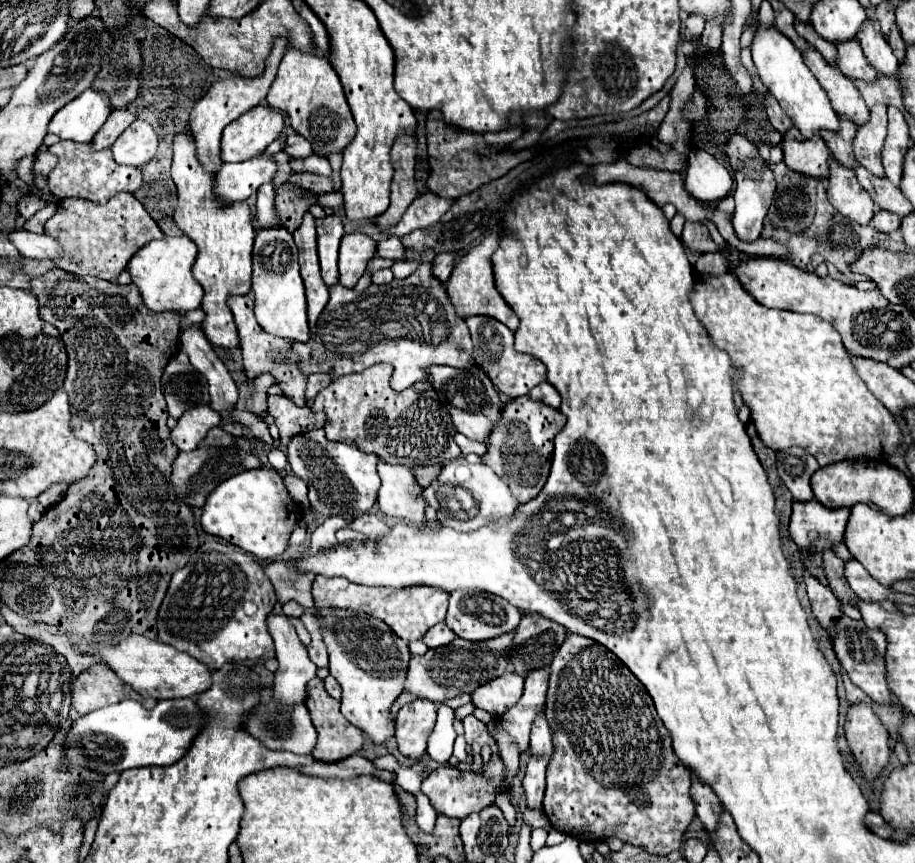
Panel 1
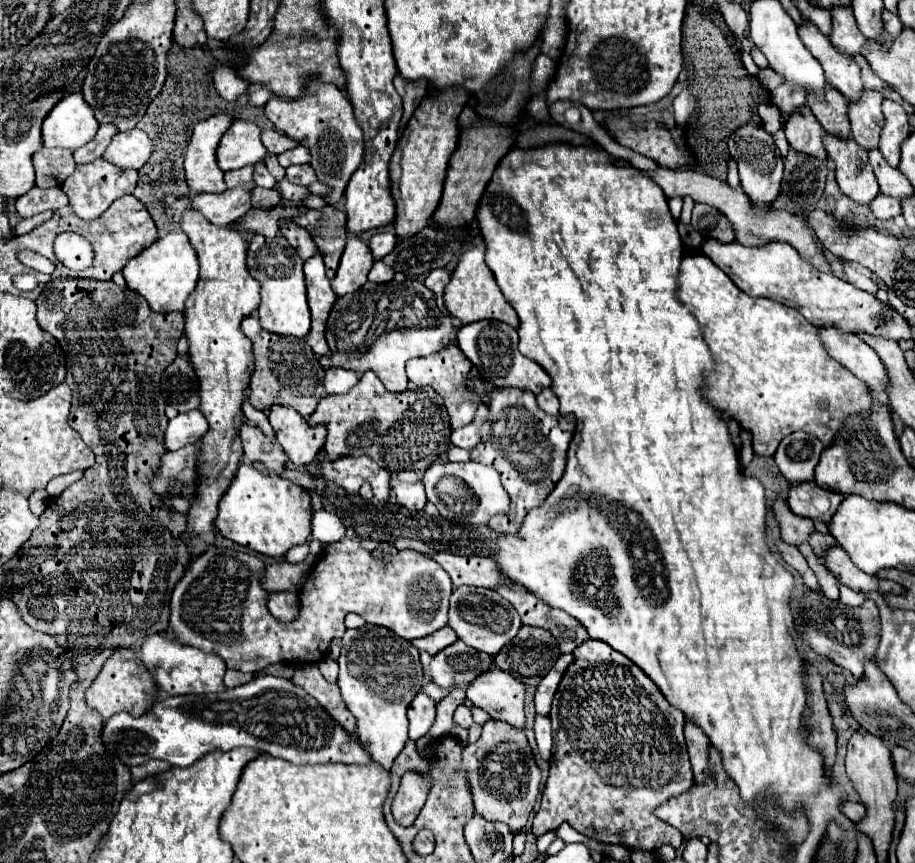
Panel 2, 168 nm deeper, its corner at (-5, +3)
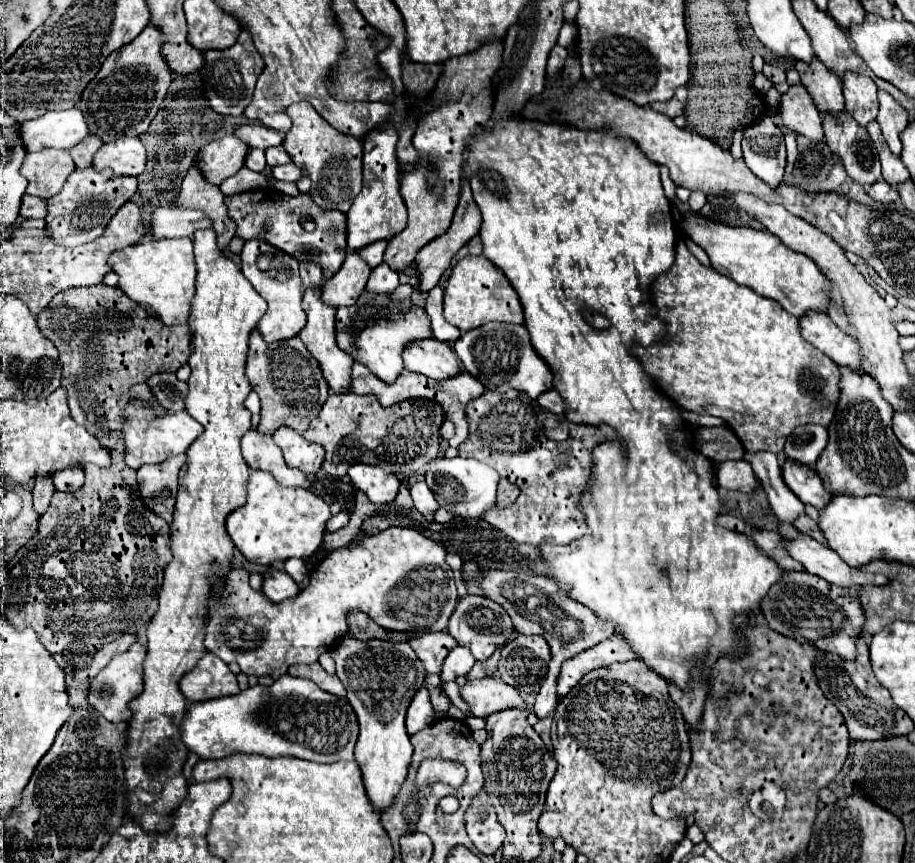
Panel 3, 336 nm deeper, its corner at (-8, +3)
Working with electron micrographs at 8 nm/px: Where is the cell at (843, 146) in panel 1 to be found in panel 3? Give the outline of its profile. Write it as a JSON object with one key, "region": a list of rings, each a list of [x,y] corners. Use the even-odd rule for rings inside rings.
{"region":[[[816,56],[810,64],[802,64],[800,60],[794,62],[794,68],[800,72],[802,84],[808,88],[810,96],[814,98],[818,110],[822,114],[840,114],[844,108],[842,96],[842,82],[830,68],[826,68]]]}

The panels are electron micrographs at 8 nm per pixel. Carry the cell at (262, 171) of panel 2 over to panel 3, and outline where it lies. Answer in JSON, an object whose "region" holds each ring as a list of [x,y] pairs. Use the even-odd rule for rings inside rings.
{"region":[[[250,148],[248,156],[246,156],[246,168],[254,170],[254,172],[262,172],[262,170],[266,168],[264,150],[258,150],[258,148]]]}

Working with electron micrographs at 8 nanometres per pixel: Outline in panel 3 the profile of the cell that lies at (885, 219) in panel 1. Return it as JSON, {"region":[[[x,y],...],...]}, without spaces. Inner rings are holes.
{"region":[[[878,180],[878,182],[870,184],[870,186],[866,188],[866,192],[870,194],[870,198],[874,198],[874,200],[878,200],[878,202],[882,202],[882,204],[892,204],[892,202],[898,198],[896,188],[890,186],[890,184],[886,184],[886,180]]]}

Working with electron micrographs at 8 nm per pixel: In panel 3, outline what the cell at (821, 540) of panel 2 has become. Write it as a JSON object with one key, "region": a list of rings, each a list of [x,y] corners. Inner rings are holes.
{"region":[[[802,514],[792,526],[794,526],[798,532],[802,532],[802,534],[808,532],[808,536],[812,536],[812,538],[818,540],[818,542],[826,542],[824,536],[822,536],[822,532],[820,532],[820,528],[818,528],[818,524],[816,524],[812,518],[808,518],[806,514]]]}

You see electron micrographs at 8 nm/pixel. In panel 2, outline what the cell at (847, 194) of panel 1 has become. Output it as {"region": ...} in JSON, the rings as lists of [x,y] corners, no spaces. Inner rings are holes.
{"region":[[[823,136],[825,150],[835,162],[835,178],[841,192],[861,206],[869,206],[879,194],[879,184],[867,160],[867,152],[855,140],[839,140],[837,136]]]}

